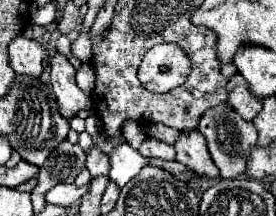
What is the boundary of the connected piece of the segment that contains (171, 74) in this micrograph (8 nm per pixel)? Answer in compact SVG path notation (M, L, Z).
M158 44L151 48L144 56L138 69L137 77L141 84L155 94L169 92L185 82L185 74L189 72L189 58L177 50L175 44Z

